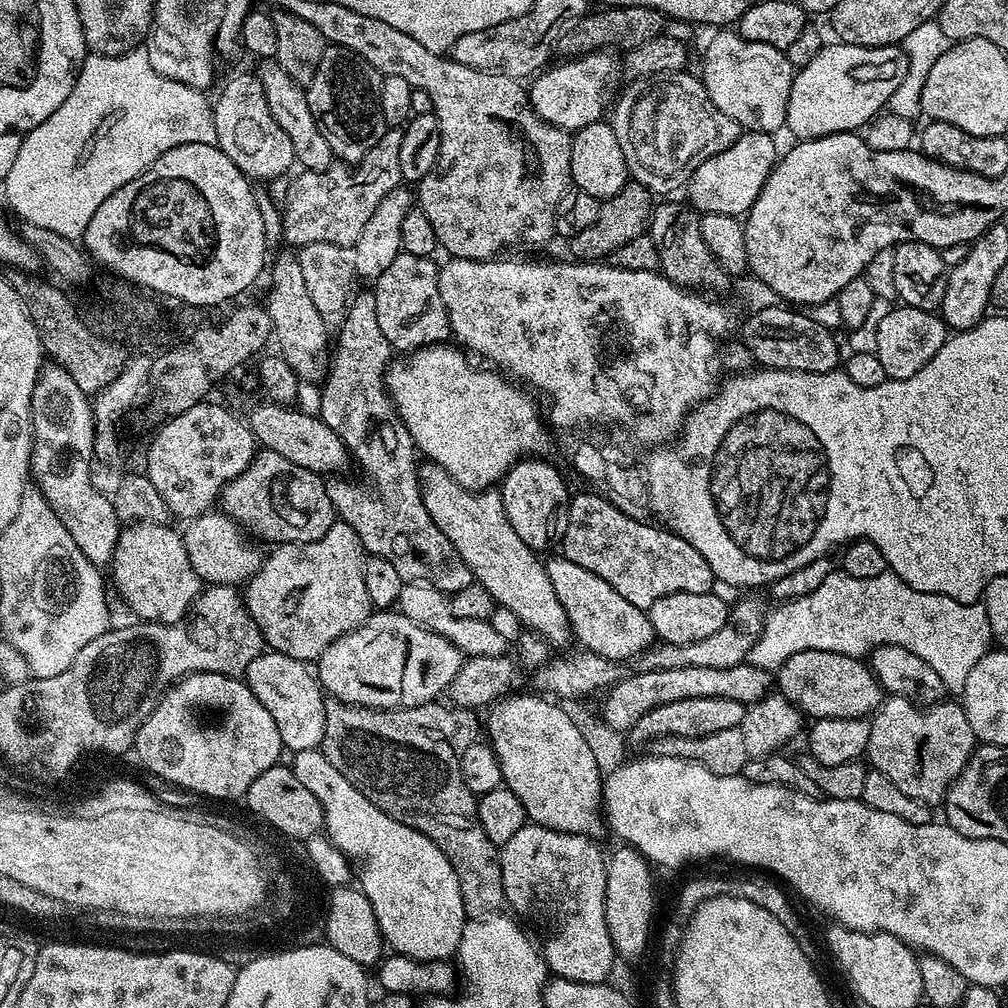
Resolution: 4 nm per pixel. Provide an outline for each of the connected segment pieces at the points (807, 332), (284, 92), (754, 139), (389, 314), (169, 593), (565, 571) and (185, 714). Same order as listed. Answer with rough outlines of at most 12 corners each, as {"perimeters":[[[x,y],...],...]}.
{"perimeters":[[[807,311],[748,316],[739,339],[760,368],[834,372],[836,336]],[[268,58],[258,69],[274,122],[296,164],[321,172],[330,142],[308,105],[305,85]],[[745,131],[686,185],[700,214],[747,215],[778,159]],[[401,250],[374,281],[393,349],[449,339],[433,257]],[[121,527],[110,571],[153,624],[181,623],[202,587],[183,535]],[[562,554],[545,563],[587,651],[634,661],[657,634],[647,611]],[[190,672],[134,753],[156,776],[247,797],[285,751],[243,679]]]}

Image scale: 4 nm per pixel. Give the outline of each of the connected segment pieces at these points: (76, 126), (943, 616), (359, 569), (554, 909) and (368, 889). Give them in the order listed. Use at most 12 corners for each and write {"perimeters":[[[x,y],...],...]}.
{"perimeters":[[[143,47],[85,56],[2,182],[79,241],[114,190],[216,144],[201,89]],[[834,570],[767,613],[747,659],[918,654],[960,694],[994,641],[983,603],[891,570]],[[337,522],[265,555],[242,595],[273,652],[319,660],[374,609]],[[528,822],[500,850],[507,905],[538,914],[555,977],[617,957],[593,837]],[[321,749],[291,769],[358,864],[384,942],[448,960],[466,939],[454,866]]]}

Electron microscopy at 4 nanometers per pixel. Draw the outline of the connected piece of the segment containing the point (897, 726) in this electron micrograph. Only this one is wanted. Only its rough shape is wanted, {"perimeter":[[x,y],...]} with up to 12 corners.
{"perimeter":[[889,695],[867,759],[936,806],[978,739],[960,702]]}

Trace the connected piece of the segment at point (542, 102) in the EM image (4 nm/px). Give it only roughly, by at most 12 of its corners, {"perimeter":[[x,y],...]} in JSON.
{"perimeter":[[611,51],[564,58],[528,100],[565,130],[597,123],[616,80]]}

